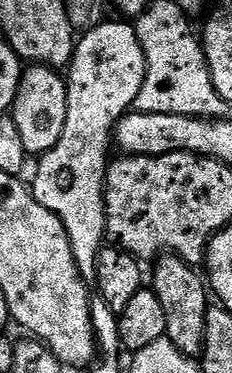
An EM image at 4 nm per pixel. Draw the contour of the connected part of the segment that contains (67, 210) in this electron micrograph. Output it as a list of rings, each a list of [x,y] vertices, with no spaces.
[[[128,21],[101,22],[90,25],[85,34],[76,39],[73,61],[67,67],[67,124],[63,124],[63,136],[59,144],[36,159],[37,175],[31,181],[35,200],[43,204],[61,221],[75,256],[75,264],[82,278],[93,280],[97,277],[97,257],[107,238],[105,228],[105,171],[109,169],[111,141],[117,128],[117,121],[133,110],[133,101],[139,96],[145,79],[145,53],[137,39],[137,31]]]

